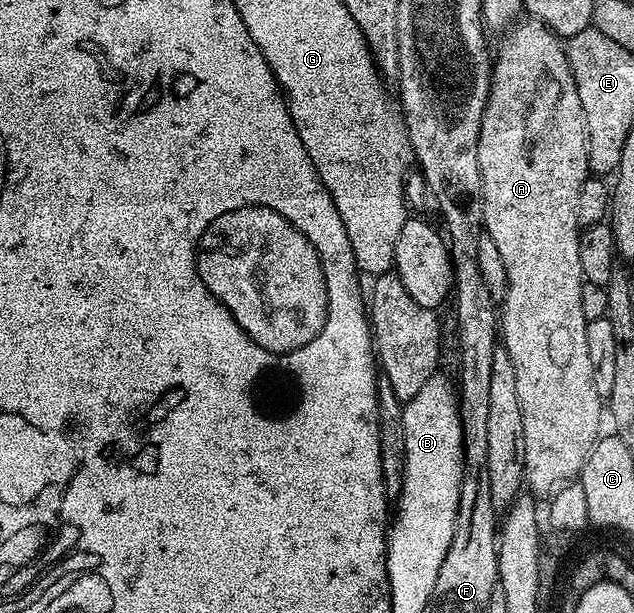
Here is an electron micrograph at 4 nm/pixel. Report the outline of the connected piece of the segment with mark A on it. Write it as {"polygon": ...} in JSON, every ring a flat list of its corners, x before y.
{"polygon":[[528,21,519,26,514,25,500,39,499,46,509,44,507,56,513,60,500,60,500,58,494,57,491,66,491,89,485,102,477,142,477,162,481,170,481,186,483,187,483,228,486,235,493,238,497,251,501,253,501,262,505,262,505,274,507,275,507,289,501,301,501,344,507,349,509,358,513,358,513,371,517,373,517,398,521,402,521,422,525,422,525,470,523,471,525,484,532,493,547,492,546,494,551,494,560,486,574,481,578,477,579,471,583,469,585,458,589,458,589,450,593,450,595,441,601,435,599,423,605,420,605,400,604,397,597,394,597,386,593,386,593,374,587,372,588,320,581,310,581,290,585,281,579,253,581,225,577,218,577,194,581,194,581,186,589,179,585,113,582,110,574,75,570,70,570,62,566,58,562,41,551,29,545,27,542,21]]}

